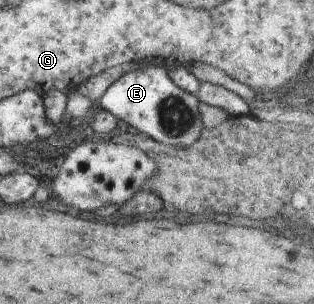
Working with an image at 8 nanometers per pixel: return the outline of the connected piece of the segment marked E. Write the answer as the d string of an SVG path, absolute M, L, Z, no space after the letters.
M148 67L130 73L125 72L104 91L102 97L98 99L98 105L103 111L114 115L118 121L124 121L128 126L134 127L158 143L172 145L172 147L188 147L199 139L206 129L202 127L202 120L198 115L198 101L194 95L179 89L170 81L169 69L164 71L160 67Z

